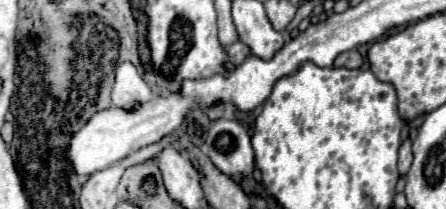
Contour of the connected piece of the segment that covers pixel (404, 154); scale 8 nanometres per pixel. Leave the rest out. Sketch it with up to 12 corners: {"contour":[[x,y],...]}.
{"contour":[[403,139],[399,149],[399,173],[411,167],[411,139]]}

